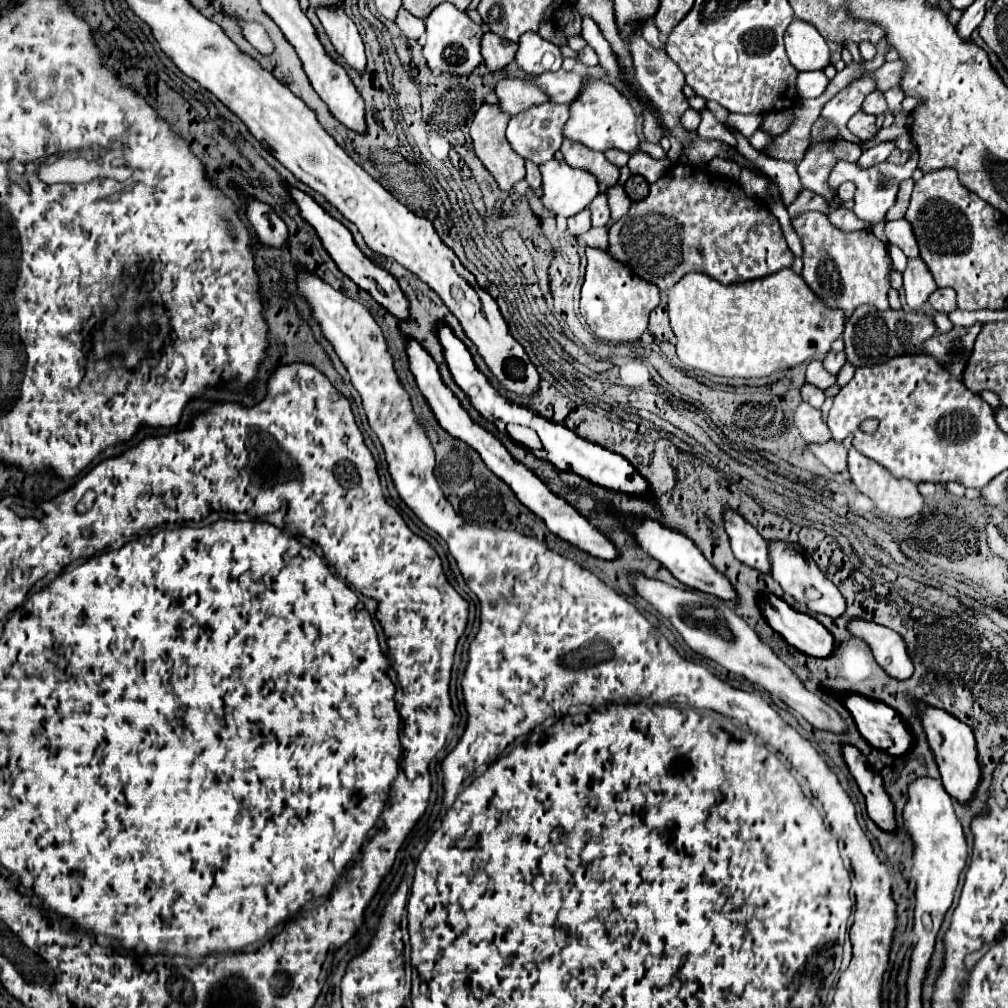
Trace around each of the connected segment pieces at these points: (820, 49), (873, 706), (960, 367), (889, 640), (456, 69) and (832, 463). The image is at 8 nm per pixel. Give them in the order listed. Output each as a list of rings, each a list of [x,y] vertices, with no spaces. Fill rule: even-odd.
[[[794,20],[786,34],[784,44],[790,62],[798,72],[802,70],[822,70],[830,62],[830,50],[820,32],[802,20]]]
[[[858,694],[840,696],[842,706],[852,714],[858,732],[870,746],[890,752],[892,756],[902,756],[902,752],[910,750],[910,732],[890,706]]]
[[[974,324],[970,328],[952,328],[946,334],[932,336],[924,344],[924,354],[940,360],[940,364],[958,380],[962,380],[968,358],[974,350],[974,340],[980,334],[982,324]]]
[[[852,618],[846,628],[854,638],[860,638],[870,646],[876,662],[886,670],[888,676],[898,680],[912,676],[912,660],[900,634],[864,618]]]
[[[444,2],[444,4],[438,4],[426,18],[426,42],[422,52],[432,70],[448,72],[448,74],[464,74],[474,70],[482,62],[480,38],[482,38],[482,28],[474,24],[466,16],[466,12]]]
[[[852,440],[844,442],[824,442],[824,444],[808,444],[808,450],[832,472],[842,472],[846,470],[846,454],[852,446]]]

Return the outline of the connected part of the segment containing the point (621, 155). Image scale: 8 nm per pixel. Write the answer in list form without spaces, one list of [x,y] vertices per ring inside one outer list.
[[[606,150],[604,152],[604,156],[612,162],[612,164],[616,164],[616,166],[626,166],[626,162],[630,160],[630,154],[626,154],[626,152],[622,152],[622,150]]]

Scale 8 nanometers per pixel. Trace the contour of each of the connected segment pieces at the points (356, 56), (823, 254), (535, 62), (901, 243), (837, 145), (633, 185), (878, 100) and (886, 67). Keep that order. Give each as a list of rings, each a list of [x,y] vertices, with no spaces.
[[[320,8],[316,10],[330,42],[334,44],[338,56],[344,58],[344,62],[354,68],[358,74],[366,72],[366,54],[364,54],[364,42],[358,34],[356,24],[344,14],[344,8]]]
[[[804,212],[794,218],[792,224],[804,246],[802,278],[810,286],[810,290],[826,304],[826,308],[840,308],[844,312],[844,318],[850,318],[862,304],[876,306],[878,310],[890,308],[888,292],[892,288],[892,260],[886,242],[876,238],[870,230],[838,230],[822,212]]]
[[[536,32],[522,34],[518,44],[520,44],[520,48],[516,52],[516,64],[524,72],[530,72],[530,74],[532,72],[544,72],[544,68],[542,68],[540,62],[542,62],[542,56],[546,52],[552,52],[556,56],[556,62],[554,62],[552,70],[560,70],[560,66],[562,66],[562,54],[560,54],[560,50],[552,42],[540,38]]]
[[[904,218],[894,220],[894,222],[886,222],[884,234],[886,234],[886,238],[888,238],[888,244],[898,246],[898,248],[906,254],[906,258],[916,258],[916,256],[918,256],[916,238],[914,238],[914,234],[912,234],[910,224],[908,224]]]
[[[844,139],[822,140],[811,146],[798,164],[798,176],[803,187],[822,195],[829,202],[833,194],[828,187],[827,180],[836,160],[856,162],[860,154],[862,150],[856,144],[844,142]]]
[[[630,176],[624,184],[624,190],[630,200],[642,200],[648,196],[648,182],[642,176]]]
[[[874,90],[866,96],[866,100],[862,102],[862,110],[866,114],[874,114],[874,116],[880,116],[880,114],[886,114],[888,112],[888,104],[886,104],[886,98],[882,92]]]
[[[884,62],[878,70],[874,72],[864,72],[862,76],[870,76],[876,80],[876,88],[878,90],[888,90],[892,86],[898,86],[898,76],[902,74],[902,64],[898,62]]]

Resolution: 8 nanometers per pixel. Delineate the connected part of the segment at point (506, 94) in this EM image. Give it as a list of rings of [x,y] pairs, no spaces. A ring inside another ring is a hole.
[[[500,80],[494,92],[498,96],[500,110],[508,116],[516,116],[526,108],[546,102],[546,96],[542,96],[538,88],[532,84],[518,84],[518,80]]]

